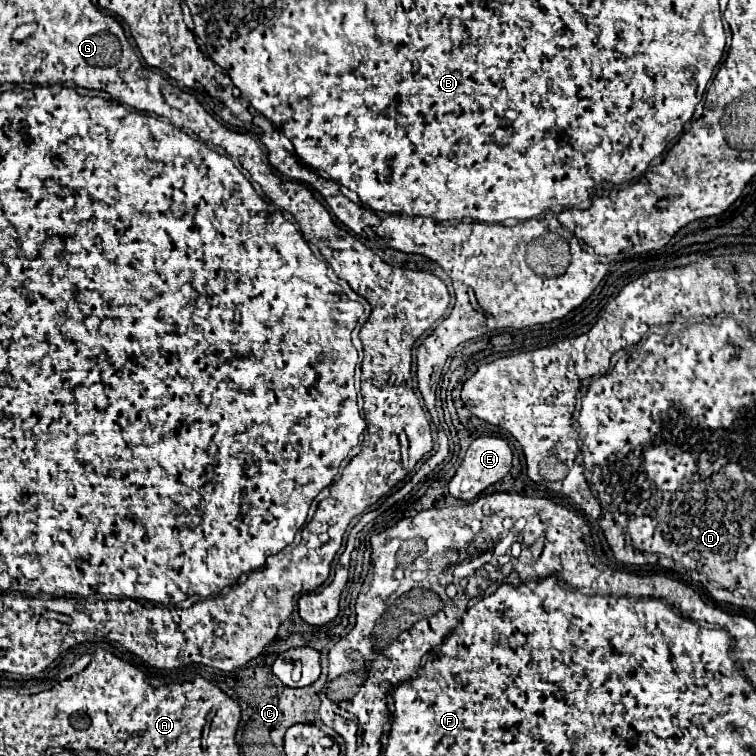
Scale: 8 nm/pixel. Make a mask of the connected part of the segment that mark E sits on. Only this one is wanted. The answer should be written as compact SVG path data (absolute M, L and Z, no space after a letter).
M480 436L470 444L470 448L464 456L464 462L460 464L460 468L448 482L448 492L454 498L472 500L482 490L486 490L488 486L502 480L510 472L510 468L512 468L512 450L510 450L508 442L502 438L496 438L496 436Z

